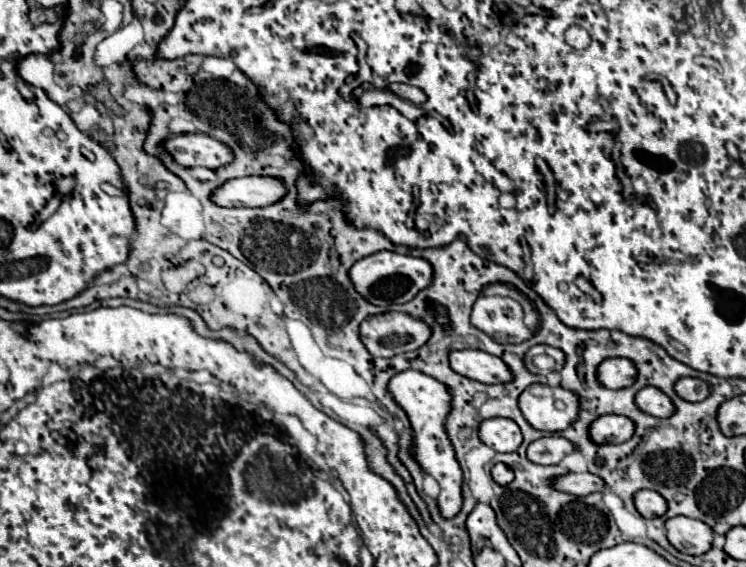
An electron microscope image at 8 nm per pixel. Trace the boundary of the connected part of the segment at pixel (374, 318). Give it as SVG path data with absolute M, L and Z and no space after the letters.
M388 311L370 315L360 325L360 339L376 357L394 357L396 353L416 351L432 337L430 325L408 313Z

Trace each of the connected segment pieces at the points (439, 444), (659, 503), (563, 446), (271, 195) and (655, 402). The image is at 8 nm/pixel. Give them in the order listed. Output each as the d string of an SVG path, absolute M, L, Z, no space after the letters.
M402 371L394 375L388 383L388 389L392 391L392 397L402 405L402 409L408 413L412 429L416 433L414 439L414 457L424 469L424 473L432 475L440 483L440 495L438 505L442 511L442 517L454 517L462 509L462 469L456 459L456 451L450 443L450 437L446 433L446 417L452 411L452 393L446 383L422 373L422 371Z
M644 489L644 491L638 491L636 493L636 509L646 519L662 517L668 511L668 501L660 493L650 491L650 489Z
M542 437L528 447L528 459L538 465L558 465L566 455L578 451L572 441L566 437Z
M242 177L226 181L212 199L222 207L268 207L284 195L286 185L280 177Z
M644 387L636 393L636 405L654 417L670 417L674 415L676 407L672 403L672 399L662 393L658 387Z

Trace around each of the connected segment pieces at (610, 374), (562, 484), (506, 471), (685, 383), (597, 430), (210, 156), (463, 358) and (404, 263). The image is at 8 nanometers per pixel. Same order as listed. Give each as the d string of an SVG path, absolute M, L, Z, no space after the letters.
M616 357L616 359L606 359L600 363L600 383L608 389L622 389L630 387L638 377L638 369L630 359Z
M586 471L586 473L568 473L564 477L558 477L558 479L554 479L554 487L558 491L566 491L566 493L582 497L582 495L590 495L594 491L604 491L606 483L602 477Z
M496 463L496 465L492 467L492 477L494 477L494 481L496 481L498 485L510 485L510 483L514 481L512 469L510 469L508 465L504 465L504 463Z
M686 377L676 381L676 393L686 401L702 401L710 395L710 385L702 379Z
M602 415L592 423L590 435L594 443L624 443L634 435L634 421L624 415Z
M186 133L172 137L166 141L166 149L184 167L218 169L234 161L234 153L226 143L202 133Z
M452 351L450 363L456 373L480 383L510 383L514 379L510 367L500 357L490 355L486 351Z
M378 251L354 263L352 267L352 283L356 283L356 291L364 295L374 305L390 305L390 303L408 303L416 297L418 291L426 289L432 283L434 269L430 261L412 255L400 255L392 251Z

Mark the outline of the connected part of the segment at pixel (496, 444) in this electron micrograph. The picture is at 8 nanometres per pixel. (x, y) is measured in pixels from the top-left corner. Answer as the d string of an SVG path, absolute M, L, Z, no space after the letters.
M488 419L480 423L480 439L498 453L512 453L522 443L522 431L512 419Z

